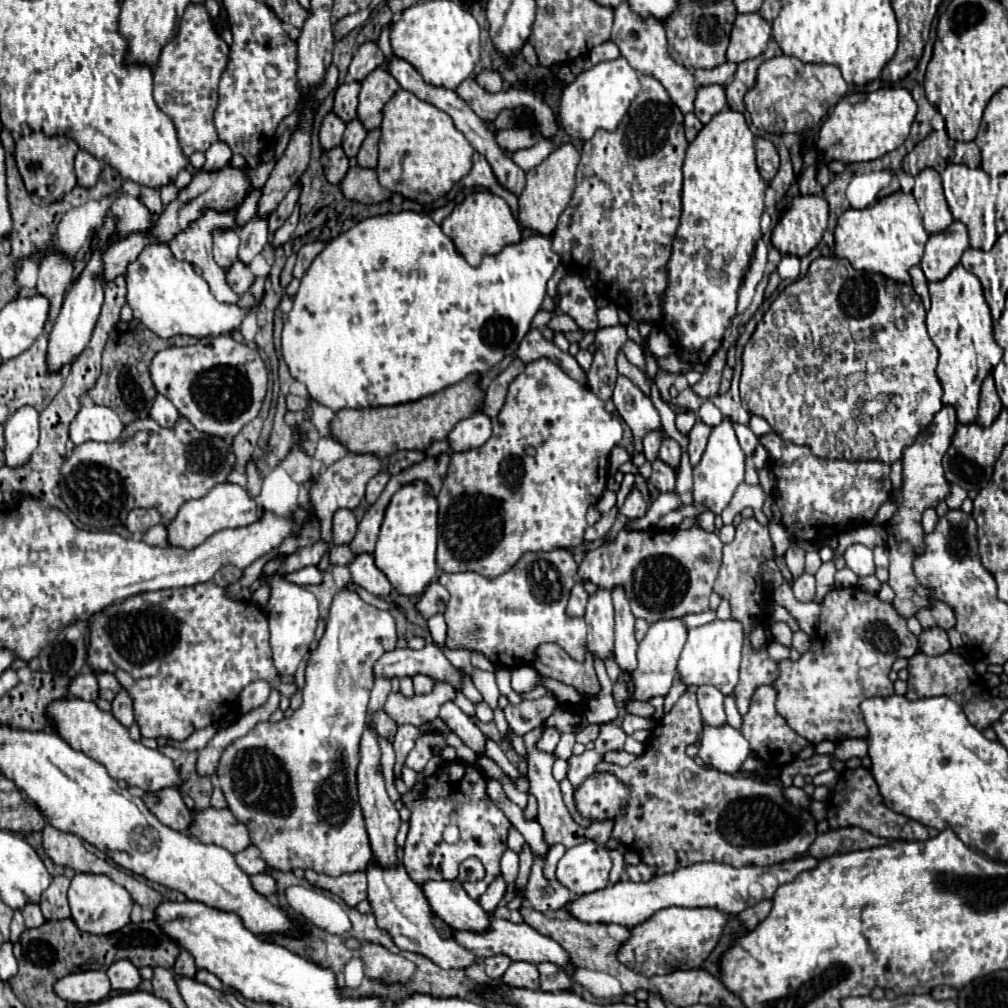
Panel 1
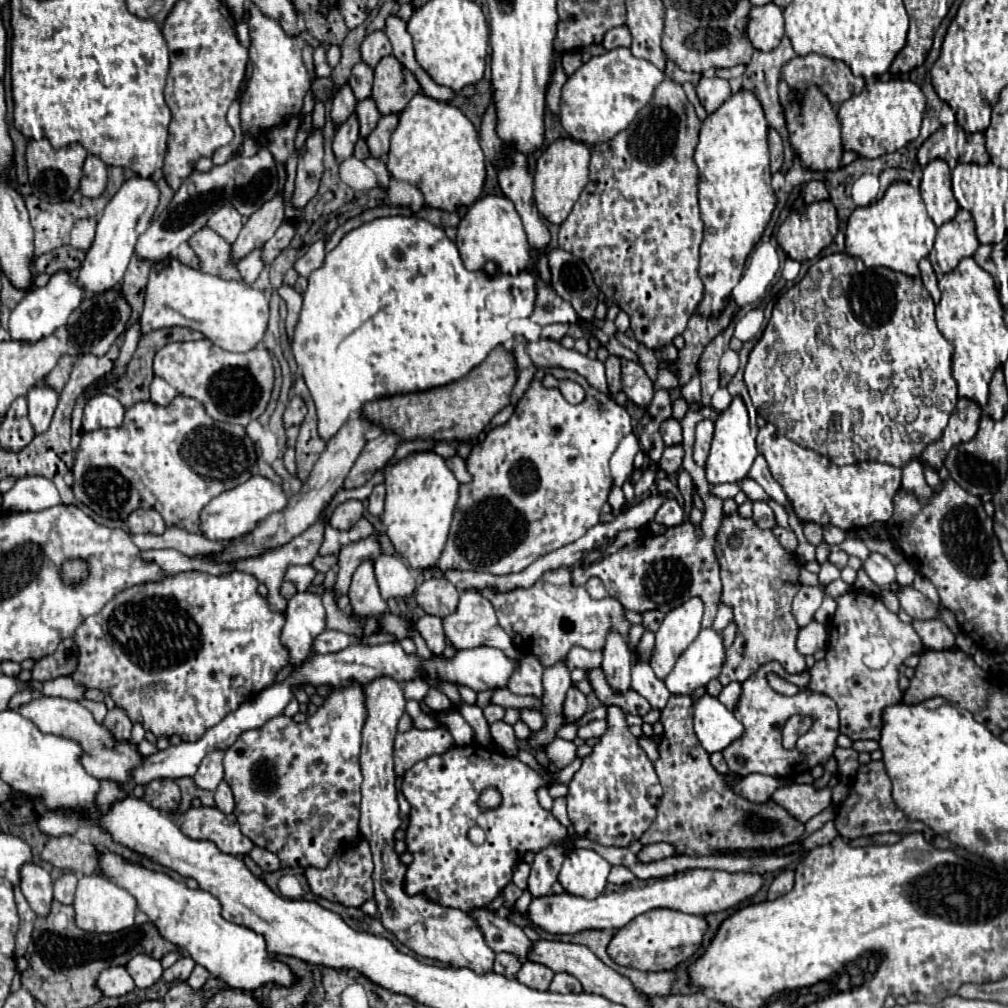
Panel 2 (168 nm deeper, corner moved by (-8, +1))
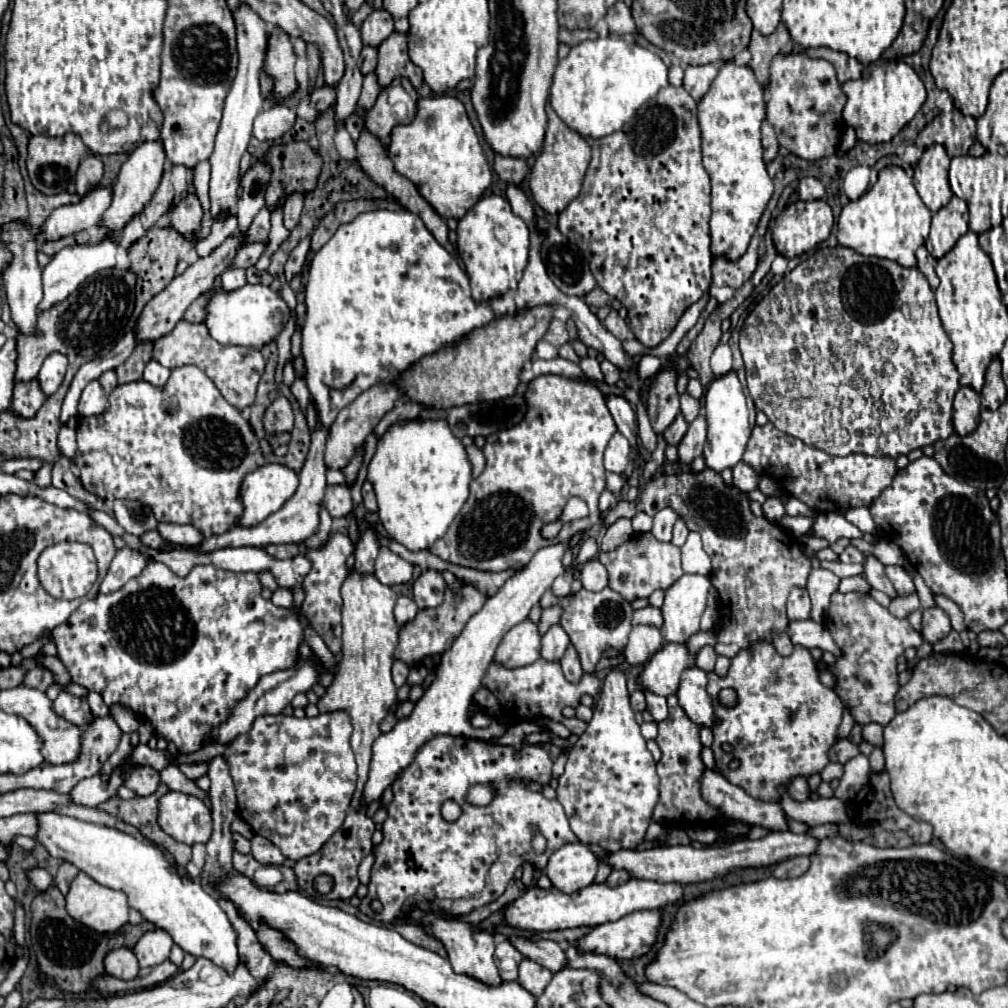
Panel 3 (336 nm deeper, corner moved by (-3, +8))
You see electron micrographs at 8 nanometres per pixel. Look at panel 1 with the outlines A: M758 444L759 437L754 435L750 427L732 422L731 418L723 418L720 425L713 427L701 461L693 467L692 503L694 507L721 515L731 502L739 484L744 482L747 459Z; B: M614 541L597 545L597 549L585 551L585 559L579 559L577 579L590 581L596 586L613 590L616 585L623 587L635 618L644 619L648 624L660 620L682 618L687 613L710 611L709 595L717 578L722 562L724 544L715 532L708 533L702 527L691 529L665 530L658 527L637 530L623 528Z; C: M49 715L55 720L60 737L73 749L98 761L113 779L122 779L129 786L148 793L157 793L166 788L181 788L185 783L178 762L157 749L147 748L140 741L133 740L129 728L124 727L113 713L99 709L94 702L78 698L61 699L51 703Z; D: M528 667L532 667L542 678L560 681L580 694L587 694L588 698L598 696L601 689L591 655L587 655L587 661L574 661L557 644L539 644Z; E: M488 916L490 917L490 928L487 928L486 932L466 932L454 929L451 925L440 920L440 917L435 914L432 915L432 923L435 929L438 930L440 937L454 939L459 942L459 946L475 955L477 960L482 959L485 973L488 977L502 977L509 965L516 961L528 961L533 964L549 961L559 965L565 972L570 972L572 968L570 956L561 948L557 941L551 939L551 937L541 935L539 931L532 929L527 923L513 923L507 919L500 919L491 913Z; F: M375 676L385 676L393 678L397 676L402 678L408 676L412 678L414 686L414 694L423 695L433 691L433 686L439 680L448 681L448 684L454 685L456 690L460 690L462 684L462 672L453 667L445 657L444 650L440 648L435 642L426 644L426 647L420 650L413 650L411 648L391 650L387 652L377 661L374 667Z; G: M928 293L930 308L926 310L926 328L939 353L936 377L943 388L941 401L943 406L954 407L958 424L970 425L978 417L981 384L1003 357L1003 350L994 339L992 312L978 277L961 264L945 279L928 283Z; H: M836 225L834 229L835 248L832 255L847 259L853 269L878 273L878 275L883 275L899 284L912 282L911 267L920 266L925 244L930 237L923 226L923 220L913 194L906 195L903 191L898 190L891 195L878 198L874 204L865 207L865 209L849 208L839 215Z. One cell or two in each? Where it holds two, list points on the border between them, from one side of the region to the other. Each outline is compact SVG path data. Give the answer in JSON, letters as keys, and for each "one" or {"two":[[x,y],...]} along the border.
{"A":{"two":[[732,422],[738,445],[747,458]]},"B":"one","C":"one","D":"one","E":{"two":[[483,960],[487,956],[501,953],[512,961]]},"F":{"two":[[411,677],[417,672],[421,672],[428,675],[435,682]]},"G":"one","H":"one"}

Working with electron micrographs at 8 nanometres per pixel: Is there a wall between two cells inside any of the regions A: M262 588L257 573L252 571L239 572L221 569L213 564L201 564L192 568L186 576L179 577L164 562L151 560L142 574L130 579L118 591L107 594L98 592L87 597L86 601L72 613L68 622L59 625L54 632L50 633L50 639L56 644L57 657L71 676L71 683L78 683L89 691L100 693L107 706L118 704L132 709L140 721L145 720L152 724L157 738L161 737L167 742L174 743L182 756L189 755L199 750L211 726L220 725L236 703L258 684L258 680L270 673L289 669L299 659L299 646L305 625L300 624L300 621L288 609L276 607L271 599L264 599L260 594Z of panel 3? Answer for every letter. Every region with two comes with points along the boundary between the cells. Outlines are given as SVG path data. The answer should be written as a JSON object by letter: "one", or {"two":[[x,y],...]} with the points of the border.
{"A":"one"}

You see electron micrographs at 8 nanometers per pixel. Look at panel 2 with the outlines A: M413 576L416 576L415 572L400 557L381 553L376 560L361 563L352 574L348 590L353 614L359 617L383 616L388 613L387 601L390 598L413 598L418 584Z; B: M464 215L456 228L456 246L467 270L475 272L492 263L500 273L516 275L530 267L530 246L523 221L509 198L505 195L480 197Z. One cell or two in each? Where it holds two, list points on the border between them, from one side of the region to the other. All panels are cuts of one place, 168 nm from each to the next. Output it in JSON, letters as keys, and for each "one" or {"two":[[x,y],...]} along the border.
{"A":{"two":[[374,561],[373,572],[376,583],[380,595],[386,601]]},"B":"one"}

